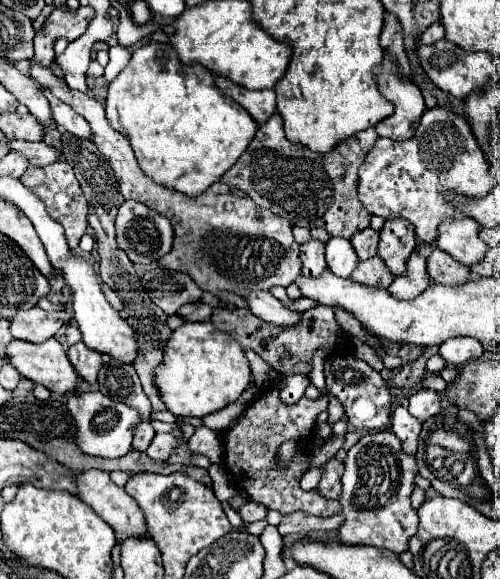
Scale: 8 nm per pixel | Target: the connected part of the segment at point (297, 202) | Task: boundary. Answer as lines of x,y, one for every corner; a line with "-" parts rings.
274,114
264,126
258,128
256,138
248,146
248,150
240,156
240,160
222,176
222,182
226,186
230,186
232,190
242,190
260,208
268,208
274,214
290,220
292,226
304,226
304,228
320,226
320,228
326,228
330,236
340,236
340,238
350,240
356,232
368,228
370,218
372,218
372,216
368,216
368,212
360,204
360,198
356,196
356,172
358,172
360,164
364,162
366,154
370,152
370,148
374,146
376,138
378,136
376,136
374,128
366,128
366,130
354,134
352,138
340,142
332,152
320,154
320,152
308,150
302,144
288,142
284,136
282,118
278,114

